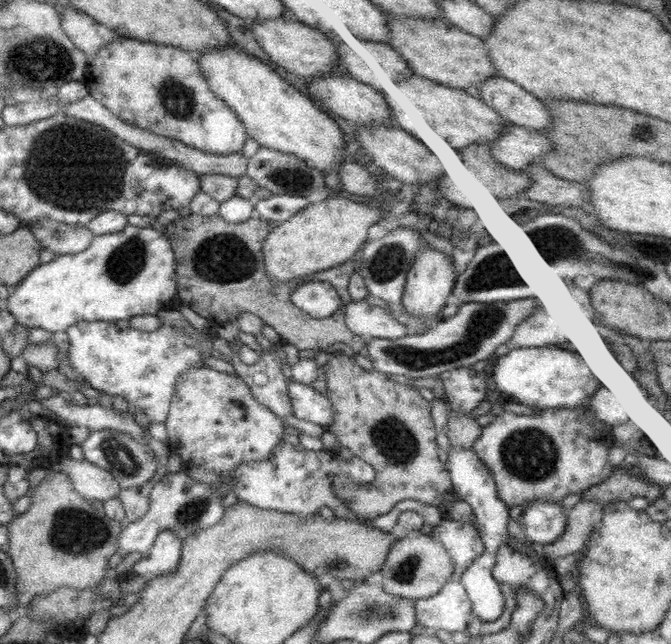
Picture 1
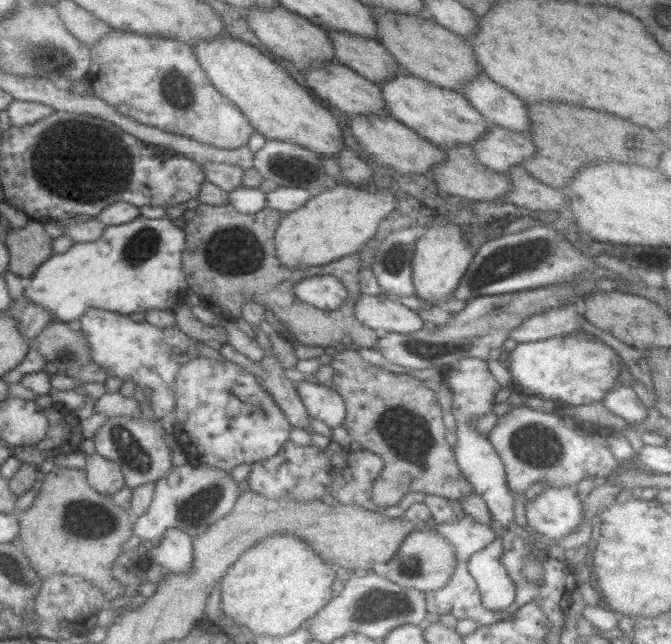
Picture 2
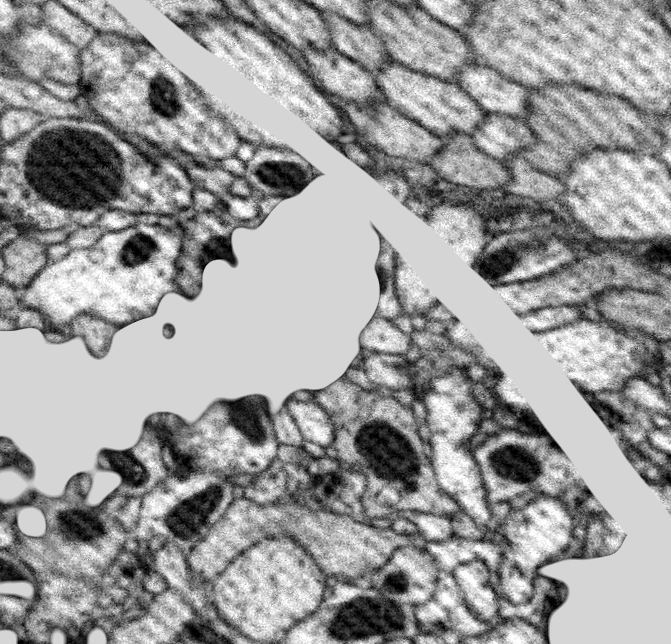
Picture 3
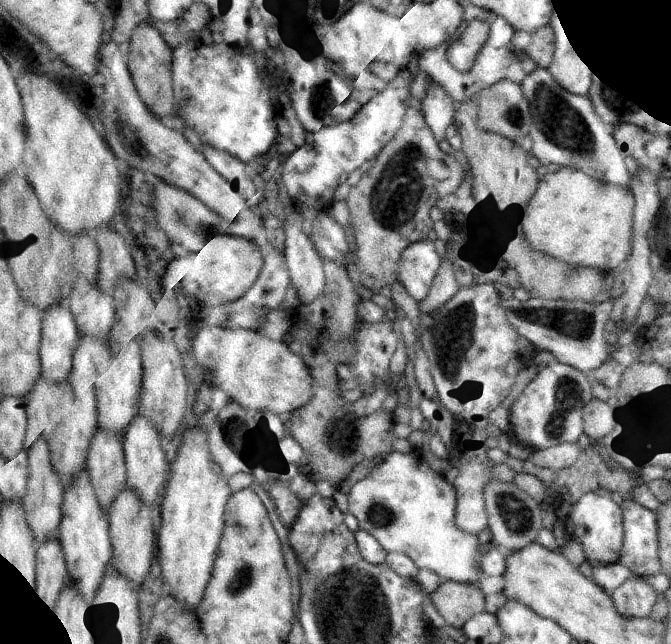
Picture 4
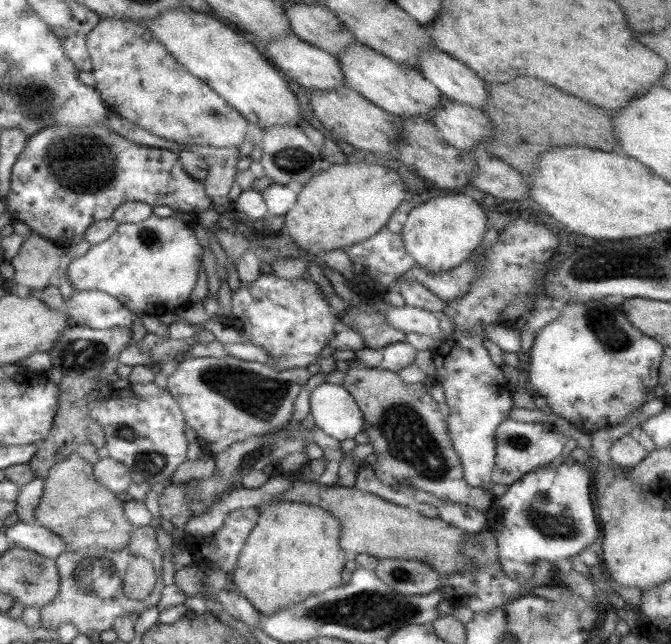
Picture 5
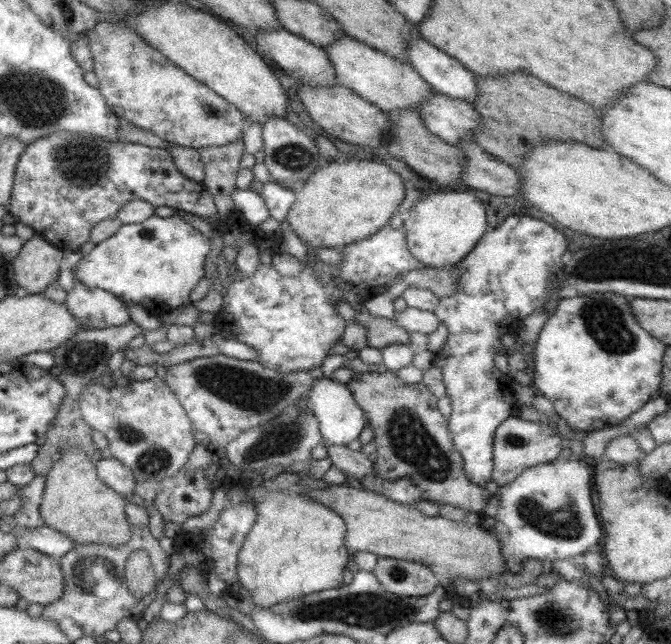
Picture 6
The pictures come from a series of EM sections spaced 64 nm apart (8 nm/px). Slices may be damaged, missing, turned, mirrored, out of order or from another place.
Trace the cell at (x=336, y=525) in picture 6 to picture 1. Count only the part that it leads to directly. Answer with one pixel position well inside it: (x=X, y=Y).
(x=259, y=602)

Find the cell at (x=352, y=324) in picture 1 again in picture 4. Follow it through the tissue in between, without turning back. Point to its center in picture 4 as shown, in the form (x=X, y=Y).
(x=307, y=273)

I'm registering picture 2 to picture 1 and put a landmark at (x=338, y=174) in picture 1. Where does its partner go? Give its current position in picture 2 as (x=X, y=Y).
(x=344, y=168)

